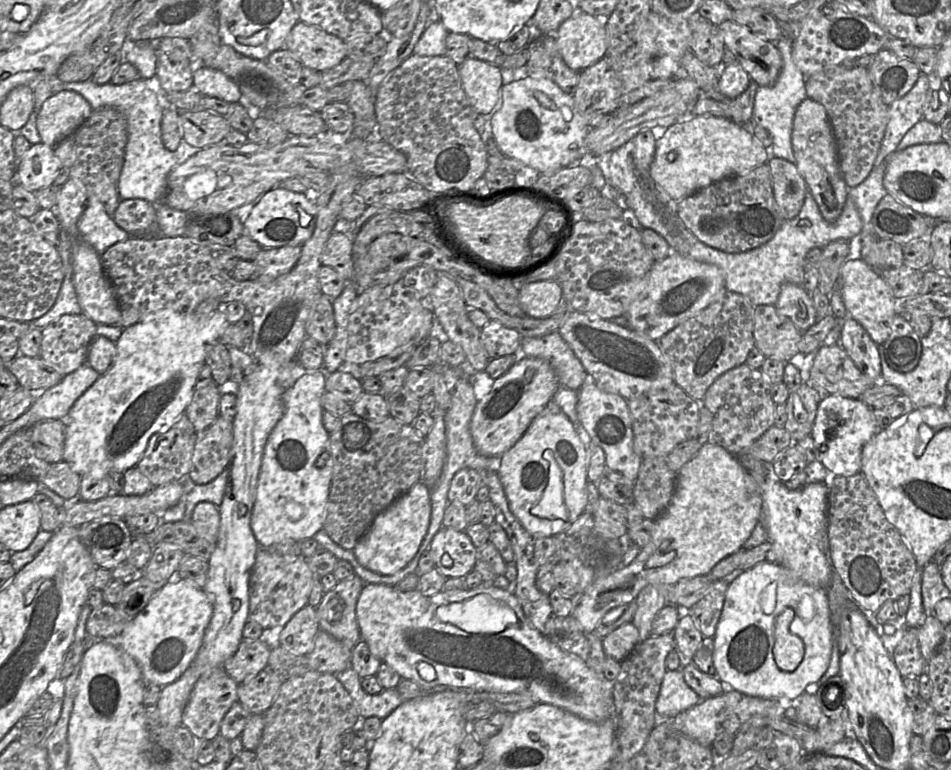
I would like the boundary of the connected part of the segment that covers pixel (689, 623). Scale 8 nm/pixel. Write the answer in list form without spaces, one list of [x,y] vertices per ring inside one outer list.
[[[678,608],[679,621],[673,631],[676,648],[685,661],[691,661],[700,647],[703,635],[701,634],[692,609]]]

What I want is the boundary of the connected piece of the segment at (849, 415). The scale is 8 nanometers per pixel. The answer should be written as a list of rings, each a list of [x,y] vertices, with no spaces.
[[[830,394],[818,404],[811,436],[814,439],[818,460],[831,476],[852,476],[862,470],[862,450],[878,431],[872,409],[860,399]]]

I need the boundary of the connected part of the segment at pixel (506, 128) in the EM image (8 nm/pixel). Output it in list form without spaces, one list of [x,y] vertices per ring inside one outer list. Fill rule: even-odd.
[[[527,76],[502,86],[502,106],[491,119],[494,139],[498,148],[508,157],[515,158],[540,173],[553,173],[579,163],[585,155],[585,138],[590,130],[577,109],[573,95],[564,92],[549,79]]]

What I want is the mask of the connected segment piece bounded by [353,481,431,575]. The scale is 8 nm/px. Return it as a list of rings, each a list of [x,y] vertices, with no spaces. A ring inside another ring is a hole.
[[[418,481],[374,518],[353,549],[357,561],[378,574],[392,575],[398,572],[416,555],[427,534],[430,519],[431,489]]]

